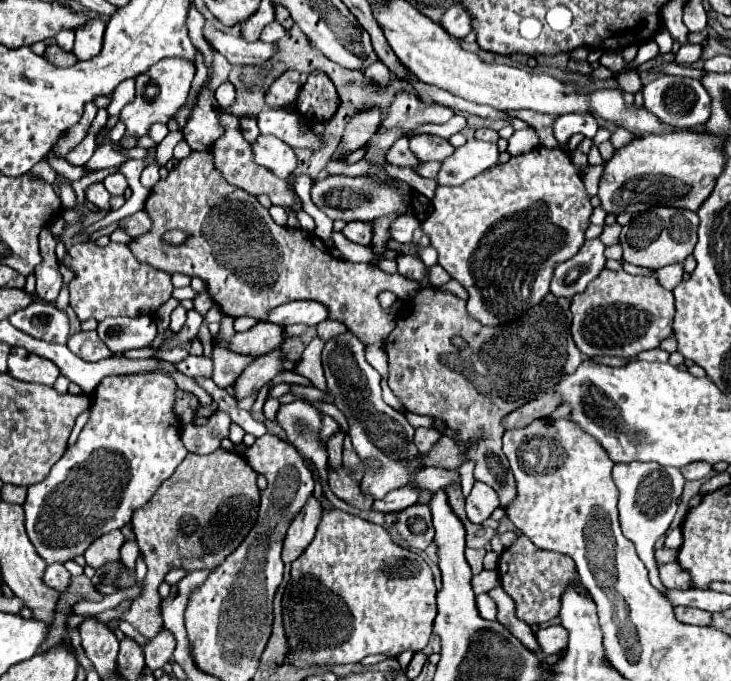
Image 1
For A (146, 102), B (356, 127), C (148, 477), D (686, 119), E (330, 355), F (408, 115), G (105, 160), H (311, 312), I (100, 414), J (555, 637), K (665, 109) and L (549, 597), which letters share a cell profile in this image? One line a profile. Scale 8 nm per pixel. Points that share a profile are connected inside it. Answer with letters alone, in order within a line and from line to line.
A
B
C I
D K
E
F
G
H
J
L

